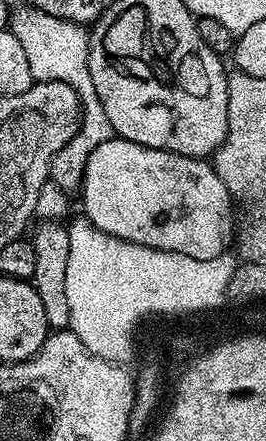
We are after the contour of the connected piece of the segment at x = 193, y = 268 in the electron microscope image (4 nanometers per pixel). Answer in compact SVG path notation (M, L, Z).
M79 217L74 224L69 224L68 230L68 269L64 273L64 294L68 297L69 330L73 331L76 337L80 337L82 344L93 355L106 359L109 363L129 364L129 359L134 355L136 339L130 323L134 323L138 315L146 315L146 311L184 313L186 307L206 307L206 303L214 303L214 299L218 299L223 289L228 289L236 266L235 256L230 253L211 259L197 259L184 253L172 253L129 243L96 230L85 217Z

